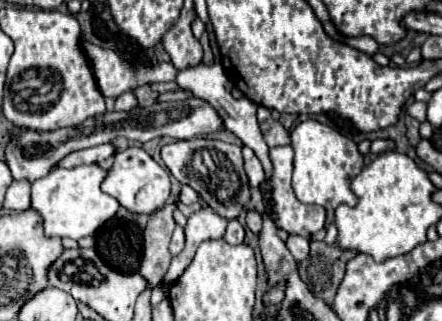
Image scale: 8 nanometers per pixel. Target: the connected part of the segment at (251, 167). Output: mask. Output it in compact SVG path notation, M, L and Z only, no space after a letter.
M243 147L243 157L245 157L245 171L247 171L247 177L249 177L249 185L253 189L257 189L265 179L263 167L261 167L259 159L255 157L255 153L249 147Z

